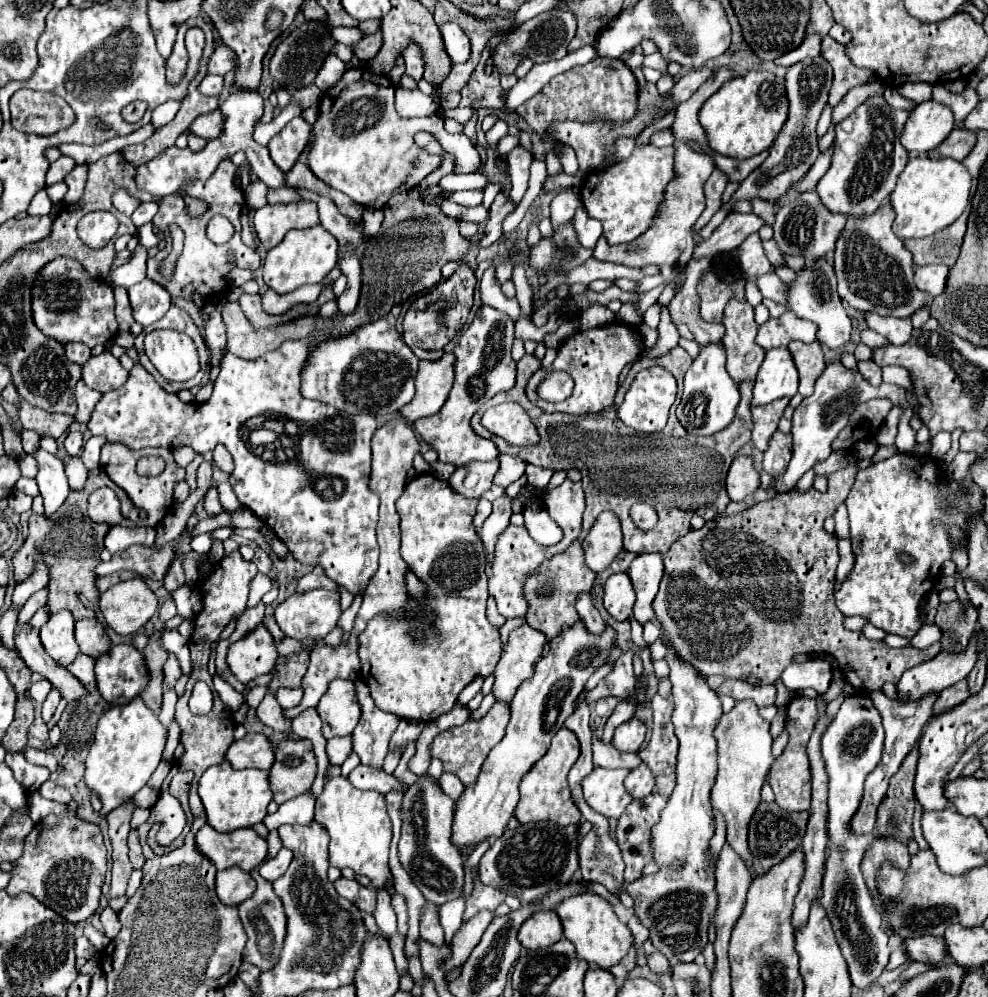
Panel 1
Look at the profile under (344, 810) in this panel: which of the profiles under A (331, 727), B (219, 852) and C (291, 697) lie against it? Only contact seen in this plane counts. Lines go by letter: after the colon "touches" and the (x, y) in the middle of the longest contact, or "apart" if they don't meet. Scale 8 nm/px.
A: apart
B: apart
C: apart

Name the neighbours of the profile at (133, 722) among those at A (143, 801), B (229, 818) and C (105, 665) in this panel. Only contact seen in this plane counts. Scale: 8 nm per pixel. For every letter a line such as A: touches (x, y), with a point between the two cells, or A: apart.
A: touches (137, 791)
B: apart
C: touches (125, 704)

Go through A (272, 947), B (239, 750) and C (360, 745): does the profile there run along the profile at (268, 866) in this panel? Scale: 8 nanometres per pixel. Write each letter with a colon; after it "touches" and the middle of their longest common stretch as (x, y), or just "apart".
A: touches (263, 877)
B: apart
C: apart

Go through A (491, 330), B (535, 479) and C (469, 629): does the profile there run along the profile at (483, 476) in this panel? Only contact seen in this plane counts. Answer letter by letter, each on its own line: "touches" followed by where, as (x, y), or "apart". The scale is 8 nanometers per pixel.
A: touches (477, 461)
B: apart
C: touches (459, 493)

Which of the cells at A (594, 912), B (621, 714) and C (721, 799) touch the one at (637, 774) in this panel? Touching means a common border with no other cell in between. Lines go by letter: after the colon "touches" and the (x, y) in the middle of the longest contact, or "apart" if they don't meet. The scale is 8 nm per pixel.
A: apart
B: apart
C: apart

